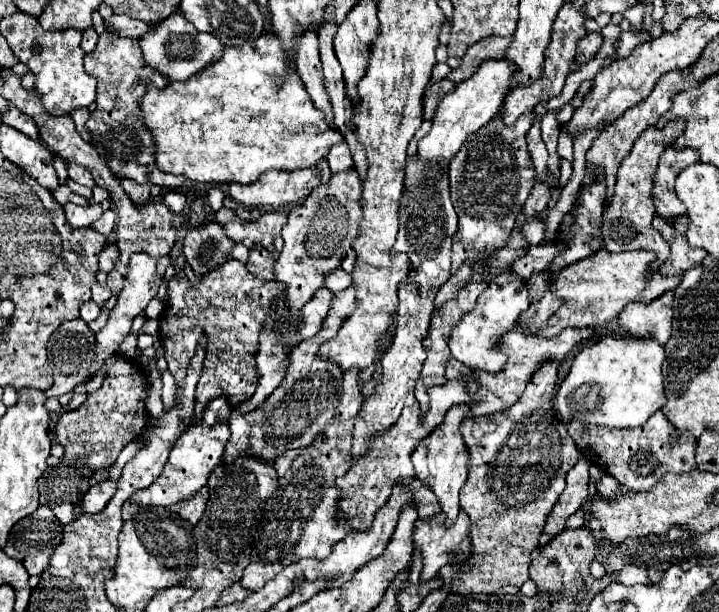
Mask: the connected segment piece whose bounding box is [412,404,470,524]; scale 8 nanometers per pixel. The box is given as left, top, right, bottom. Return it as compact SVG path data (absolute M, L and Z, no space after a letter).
M456 404L452 406L446 416L444 416L444 422L432 430L426 438L420 440L420 444L414 448L412 452L412 464L414 464L414 470L416 470L416 476L428 484L434 494L438 496L440 500L440 506L442 506L442 512L446 514L448 518L448 524L452 524L460 512L460 504L458 504L458 492L460 488L464 486L466 478L468 478L468 464L470 464L470 452L464 444L464 436L460 432L460 424L462 420L466 418L468 414L468 406L464 404Z

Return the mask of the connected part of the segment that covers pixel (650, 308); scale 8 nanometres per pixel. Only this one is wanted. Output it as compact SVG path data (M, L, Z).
M668 291L650 304L632 304L622 310L618 316L624 332L630 332L630 338L652 338L664 346L670 338L670 328L674 318L673 292Z

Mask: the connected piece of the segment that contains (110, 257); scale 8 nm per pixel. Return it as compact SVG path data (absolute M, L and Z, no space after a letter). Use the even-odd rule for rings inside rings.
M108 244L108 246L100 252L100 270L108 274L108 272L114 268L116 258L118 258L118 254L116 254L116 246L114 246L114 244Z

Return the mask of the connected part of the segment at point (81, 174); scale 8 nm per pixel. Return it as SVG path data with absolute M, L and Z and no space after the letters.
M68 164L68 176L70 176L74 182L82 184L82 186L88 186L88 188L94 188L94 186L96 186L92 174L90 174L86 168L78 166L78 164Z

